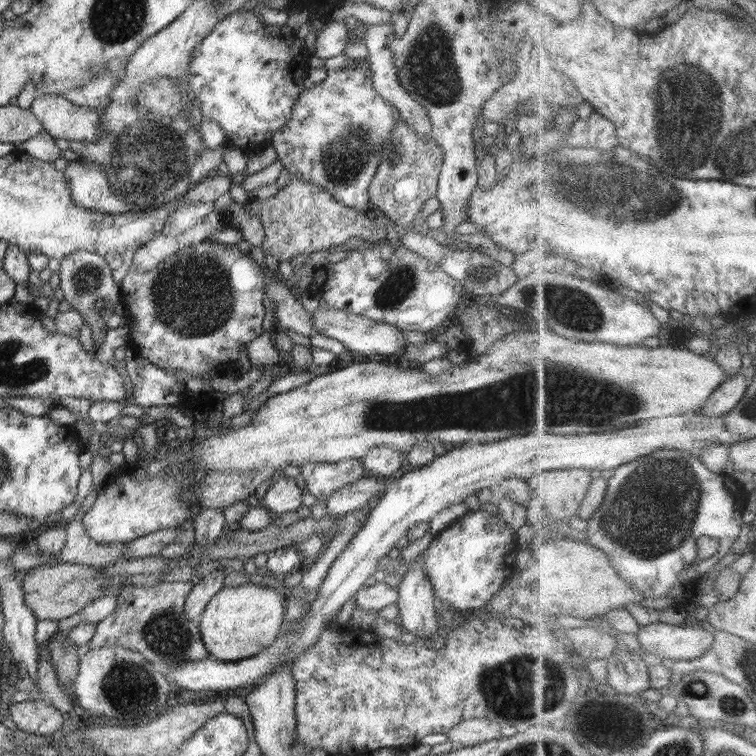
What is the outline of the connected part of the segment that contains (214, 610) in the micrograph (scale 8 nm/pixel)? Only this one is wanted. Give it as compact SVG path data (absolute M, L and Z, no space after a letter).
M254 582L224 587L206 605L198 622L202 643L210 656L234 662L265 652L281 634L287 592Z

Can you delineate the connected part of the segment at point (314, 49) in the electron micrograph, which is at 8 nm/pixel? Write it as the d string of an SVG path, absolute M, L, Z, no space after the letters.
M332 16L319 32L316 43L311 47L311 53L324 61L340 56L347 47L348 39L345 23Z

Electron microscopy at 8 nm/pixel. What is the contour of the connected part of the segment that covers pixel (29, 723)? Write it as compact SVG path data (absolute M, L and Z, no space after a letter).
M32 698L28 701L11 703L9 711L17 728L45 737L60 733L65 716L65 713L56 710L53 705Z

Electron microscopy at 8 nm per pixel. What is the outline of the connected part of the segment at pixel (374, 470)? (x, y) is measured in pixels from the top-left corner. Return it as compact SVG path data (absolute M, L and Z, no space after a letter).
M376 446L360 461L366 474L372 476L393 478L400 474L405 454L387 446Z

